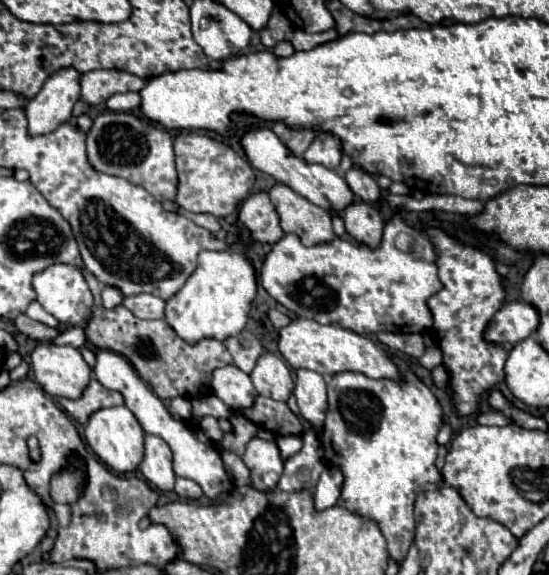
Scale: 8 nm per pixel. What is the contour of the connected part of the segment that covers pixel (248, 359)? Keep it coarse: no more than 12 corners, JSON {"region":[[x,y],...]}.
{"region":[[247,329],[225,339],[227,351],[241,371],[251,373],[259,339]]}

